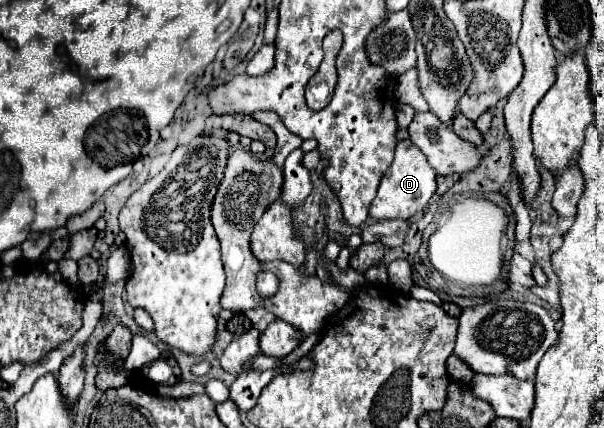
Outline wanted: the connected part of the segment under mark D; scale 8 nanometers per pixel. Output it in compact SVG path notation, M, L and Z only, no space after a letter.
M400 140L396 146L394 162L384 174L376 198L370 204L370 216L376 220L392 220L392 218L408 220L416 212L424 210L434 192L436 192L436 172L428 164L426 156L410 140Z

